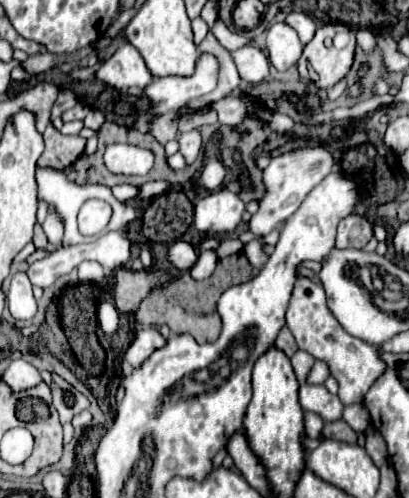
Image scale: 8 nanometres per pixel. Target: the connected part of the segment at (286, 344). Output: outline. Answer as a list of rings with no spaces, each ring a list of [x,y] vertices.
[[[283,327],[283,329],[279,331],[279,335],[277,335],[277,339],[275,339],[275,345],[277,345],[277,349],[281,349],[287,357],[291,357],[291,355],[297,351],[297,343],[295,343],[295,339],[293,339],[293,335],[291,335],[291,331],[289,331],[287,327]]]

